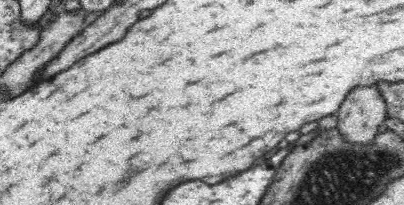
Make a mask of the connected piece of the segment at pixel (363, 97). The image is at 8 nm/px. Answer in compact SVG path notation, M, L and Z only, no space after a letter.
M356 88L352 90L352 94L348 94L348 98L344 100L336 115L337 129L344 140L350 144L372 144L379 126L387 118L387 108L378 88Z

